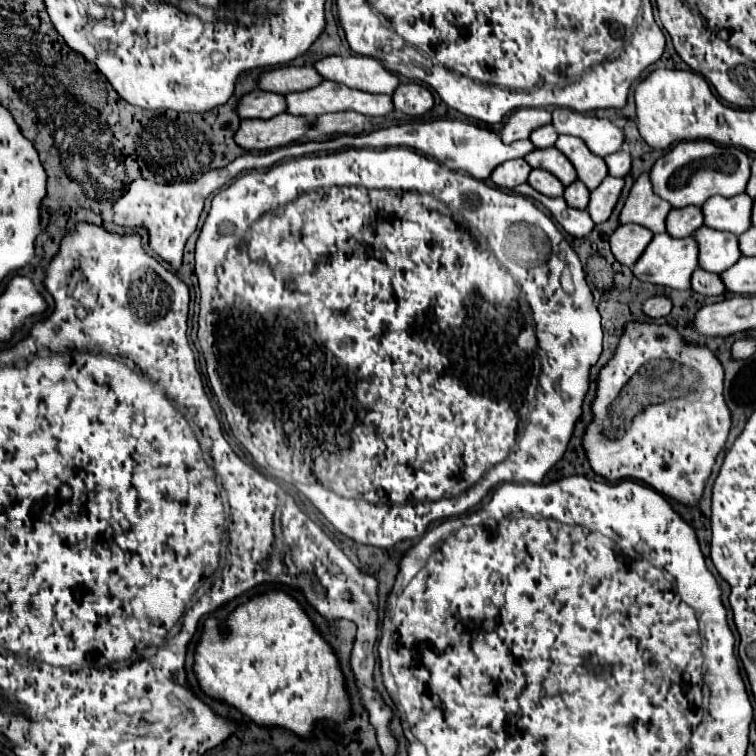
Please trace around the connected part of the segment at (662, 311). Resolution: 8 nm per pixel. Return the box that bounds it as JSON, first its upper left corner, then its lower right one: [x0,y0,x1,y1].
[643,295,673,319]

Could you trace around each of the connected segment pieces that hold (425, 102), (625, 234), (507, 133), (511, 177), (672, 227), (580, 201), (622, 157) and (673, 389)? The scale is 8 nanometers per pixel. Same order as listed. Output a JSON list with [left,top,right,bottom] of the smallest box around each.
[[393,83,435,117],[609,225,653,267],[501,109,551,143],[491,159,531,191],[667,205,703,237],[565,181,591,209],[605,151,631,177],[581,321,733,507]]

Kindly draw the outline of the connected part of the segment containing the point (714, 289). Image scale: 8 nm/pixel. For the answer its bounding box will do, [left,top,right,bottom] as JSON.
[691,269,725,295]

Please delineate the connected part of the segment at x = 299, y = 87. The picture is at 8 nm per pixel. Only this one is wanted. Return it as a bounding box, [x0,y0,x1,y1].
[259,65,325,93]

